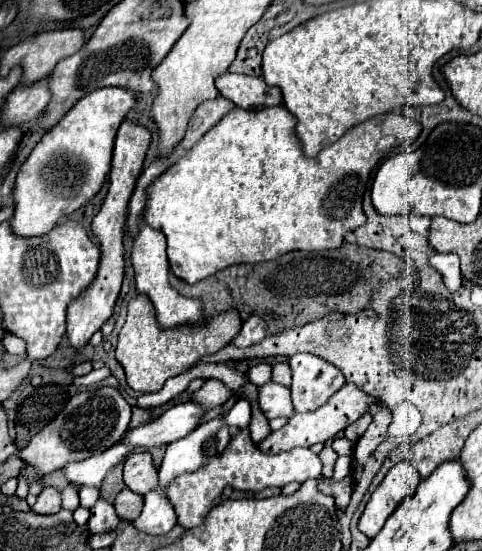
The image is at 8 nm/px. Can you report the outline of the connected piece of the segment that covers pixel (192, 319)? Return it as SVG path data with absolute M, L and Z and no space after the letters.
M140 222L140 234L134 240L132 264L134 264L134 272L136 272L136 290L140 294L146 294L152 300L160 326L172 328L172 326L180 326L180 324L196 324L200 320L206 320L200 300L184 298L170 286L170 282L168 282L166 238L164 238L162 232L158 232L154 228L148 228L144 222Z

